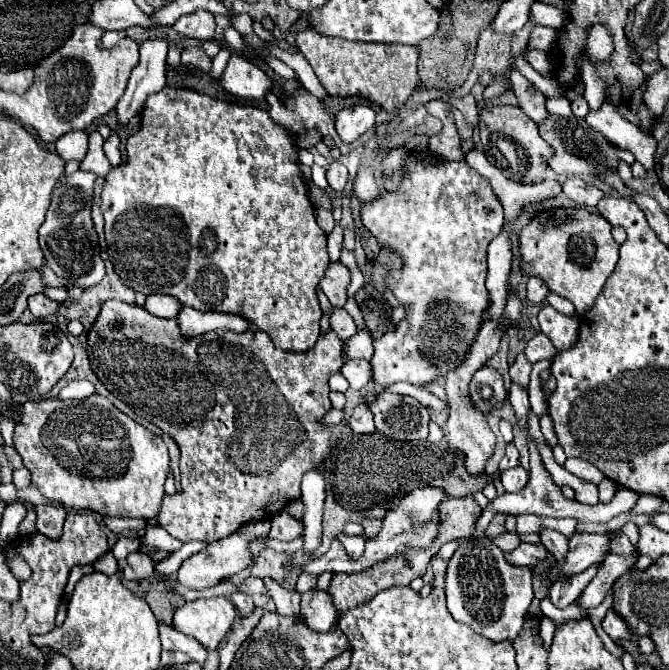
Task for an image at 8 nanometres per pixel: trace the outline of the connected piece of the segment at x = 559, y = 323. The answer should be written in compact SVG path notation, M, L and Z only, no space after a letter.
M544 306L538 314L540 330L556 346L556 350L568 350L578 342L578 318L564 316L552 306Z

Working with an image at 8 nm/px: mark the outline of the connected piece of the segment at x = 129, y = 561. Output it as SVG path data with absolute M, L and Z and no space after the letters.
M132 552L126 558L126 564L122 568L122 576L126 580L134 580L134 582L150 580L152 574L154 574L154 562L148 554L142 554L142 552Z

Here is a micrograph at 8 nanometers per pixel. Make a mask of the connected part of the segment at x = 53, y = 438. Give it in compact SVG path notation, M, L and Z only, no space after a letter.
M92 394L84 400L38 400L26 402L22 420L14 428L14 444L32 474L32 484L48 498L66 508L90 508L98 514L120 518L152 518L164 498L164 484L170 471L169 454L160 436L152 434L130 416L120 412L104 396Z

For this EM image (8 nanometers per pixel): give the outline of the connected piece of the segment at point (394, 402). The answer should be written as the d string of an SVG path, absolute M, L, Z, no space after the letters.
M382 390L366 404L374 414L376 430L394 440L426 440L430 410L412 396Z

